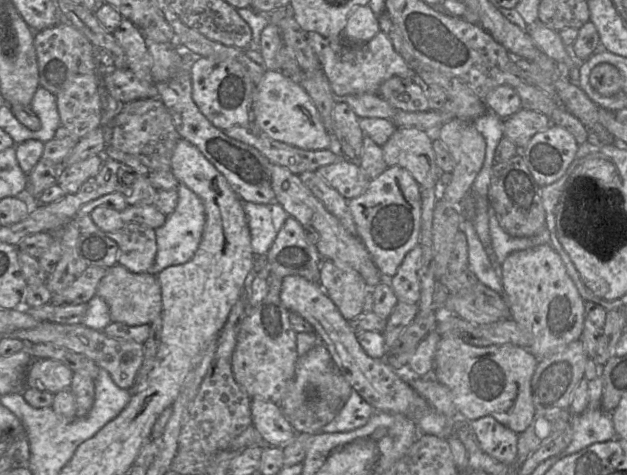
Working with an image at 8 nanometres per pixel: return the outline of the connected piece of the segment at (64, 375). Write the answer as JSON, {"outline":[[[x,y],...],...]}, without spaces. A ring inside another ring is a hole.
{"outline":[[[33,359],[26,370],[25,386],[56,394],[69,390],[73,371],[58,361]]]}

